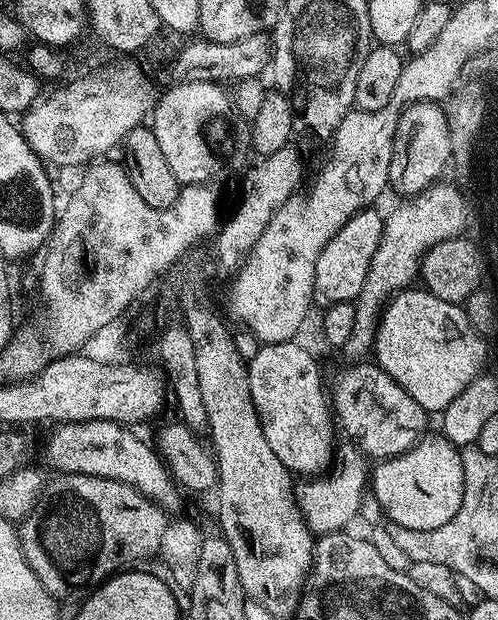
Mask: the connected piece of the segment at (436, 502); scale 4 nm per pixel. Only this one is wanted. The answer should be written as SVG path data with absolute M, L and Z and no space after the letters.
M426 433L418 438L407 452L396 454L394 458L386 458L378 461L377 466L371 470L371 494L377 497L381 510L390 519L390 523L403 526L408 530L430 530L447 524L455 512L459 512L462 506L465 481L463 480L463 464L461 463L461 450L448 442L440 433Z

